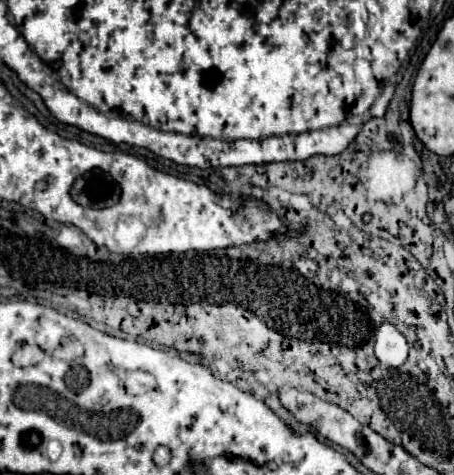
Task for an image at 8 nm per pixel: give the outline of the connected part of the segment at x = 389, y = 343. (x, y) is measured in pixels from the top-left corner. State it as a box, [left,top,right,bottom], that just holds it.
[375,323,407,369]

